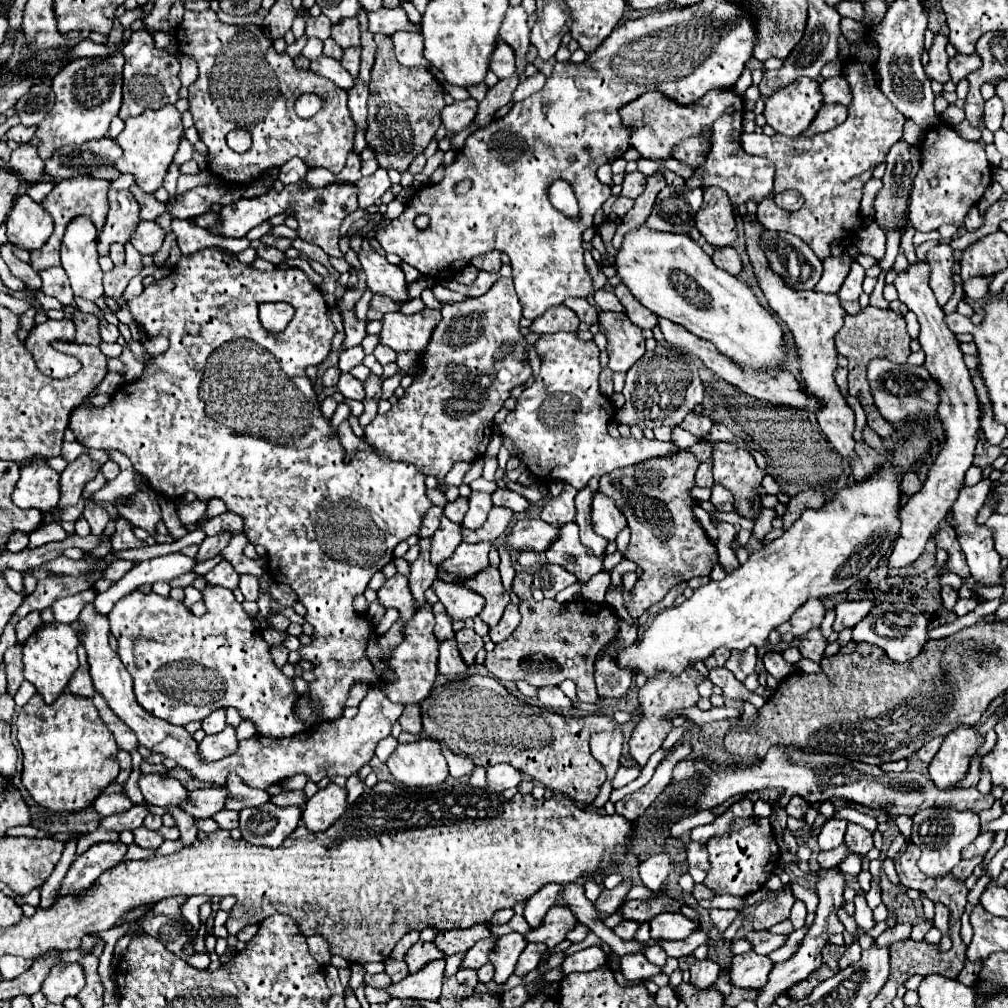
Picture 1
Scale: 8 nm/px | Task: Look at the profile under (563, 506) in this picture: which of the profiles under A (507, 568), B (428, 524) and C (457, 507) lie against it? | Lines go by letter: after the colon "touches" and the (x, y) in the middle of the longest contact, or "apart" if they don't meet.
A: apart
B: apart
C: apart

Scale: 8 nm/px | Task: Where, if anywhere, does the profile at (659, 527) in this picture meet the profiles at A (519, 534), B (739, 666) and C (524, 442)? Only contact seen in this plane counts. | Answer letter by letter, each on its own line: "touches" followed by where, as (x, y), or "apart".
A: apart
B: apart
C: touches (641, 462)

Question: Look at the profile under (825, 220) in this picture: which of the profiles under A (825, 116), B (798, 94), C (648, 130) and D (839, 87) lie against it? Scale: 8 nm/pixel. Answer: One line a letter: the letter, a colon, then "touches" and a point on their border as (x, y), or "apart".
A: touches (831, 128)
B: touches (789, 136)
C: touches (760, 158)
D: touches (850, 89)

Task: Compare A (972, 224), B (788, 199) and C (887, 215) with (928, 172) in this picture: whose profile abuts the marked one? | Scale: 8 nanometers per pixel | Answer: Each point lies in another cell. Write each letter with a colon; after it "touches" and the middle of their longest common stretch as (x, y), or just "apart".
A: touches (967, 214)
B: apart
C: touches (908, 198)

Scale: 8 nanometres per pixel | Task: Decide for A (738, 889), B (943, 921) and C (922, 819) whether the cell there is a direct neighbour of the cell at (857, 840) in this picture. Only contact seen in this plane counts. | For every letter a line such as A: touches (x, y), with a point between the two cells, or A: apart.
A: apart
B: apart
C: apart

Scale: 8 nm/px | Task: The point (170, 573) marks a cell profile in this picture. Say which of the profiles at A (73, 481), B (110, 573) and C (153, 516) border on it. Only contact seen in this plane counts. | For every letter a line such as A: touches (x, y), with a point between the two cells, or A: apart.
A: apart
B: touches (124, 573)
C: apart

